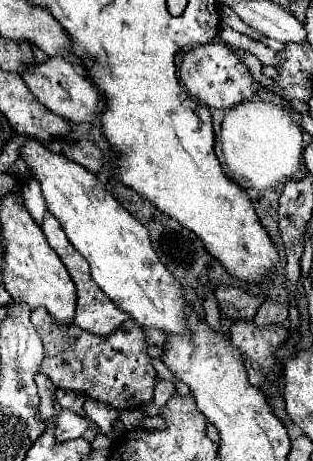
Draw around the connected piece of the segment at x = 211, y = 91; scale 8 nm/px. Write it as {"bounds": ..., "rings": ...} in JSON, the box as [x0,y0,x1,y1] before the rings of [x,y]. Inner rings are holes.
{"bounds":[179,42,261,110],"rings":[[[223,42],[191,48],[183,56],[179,76],[181,76],[183,84],[187,86],[189,94],[195,96],[197,100],[201,100],[209,108],[223,108],[223,110],[231,108],[235,104],[241,104],[243,100],[247,100],[253,92],[257,92],[261,88],[261,84],[257,84],[251,78],[245,64]]]}

